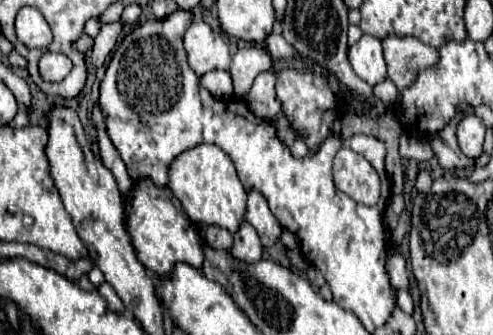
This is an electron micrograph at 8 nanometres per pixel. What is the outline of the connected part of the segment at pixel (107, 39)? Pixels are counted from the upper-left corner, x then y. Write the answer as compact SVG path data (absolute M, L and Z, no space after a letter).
M111 22L111 24L103 24L99 36L95 38L95 46L93 46L93 54L91 60L95 66L103 66L105 60L109 58L109 54L113 52L117 38L123 30L123 22Z

